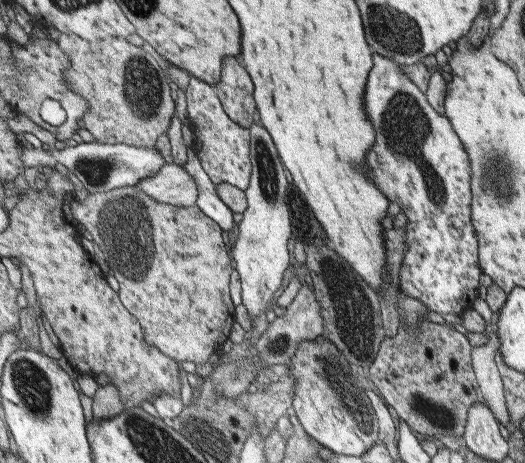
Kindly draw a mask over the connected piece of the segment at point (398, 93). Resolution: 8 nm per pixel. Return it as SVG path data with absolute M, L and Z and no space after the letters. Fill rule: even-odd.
M377 53L373 55L374 65L364 89L364 111L374 127L376 139L374 147L370 147L365 156L366 173L374 186L389 197L390 203L396 203L407 217L403 227L406 249L399 267L399 289L404 295L421 301L427 311L460 315L460 311L476 298L481 268L476 261L476 235L470 225L468 179L472 177L472 169L468 169L466 153L446 116L429 104L425 94L401 72L397 62Z

